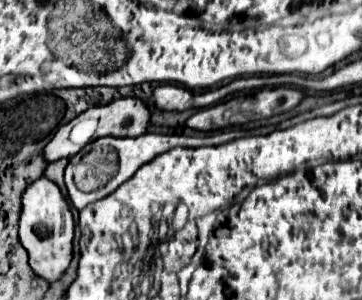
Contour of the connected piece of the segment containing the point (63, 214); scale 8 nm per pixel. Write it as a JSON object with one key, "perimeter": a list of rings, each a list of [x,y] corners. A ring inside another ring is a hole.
{"perimeter":[[[46,176],[32,182],[22,198],[22,216],[18,230],[22,246],[28,250],[32,270],[48,280],[50,284],[68,270],[72,262],[72,238],[74,238],[74,218],[70,212],[70,204],[60,188],[48,180]]]}

